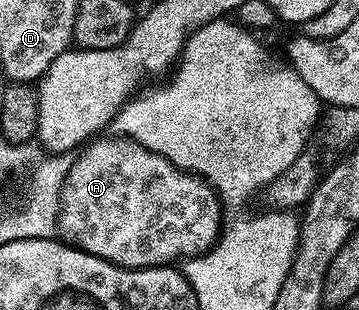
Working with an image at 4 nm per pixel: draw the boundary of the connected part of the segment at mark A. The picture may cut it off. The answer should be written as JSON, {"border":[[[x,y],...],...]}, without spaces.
{"border":[[[100,140],[94,141],[91,144],[93,146],[88,145],[86,149],[82,151],[84,154],[81,155],[80,158],[76,157],[74,161],[72,161],[71,171],[68,172],[66,178],[64,178],[63,188],[59,191],[59,225],[57,230],[61,235],[63,242],[84,250],[86,254],[92,254],[98,258],[104,258],[106,262],[112,262],[114,266],[125,266],[128,268],[166,266],[174,263],[174,258],[179,258],[178,260],[186,260],[188,258],[204,254],[211,249],[221,233],[218,202],[220,199],[217,197],[216,191],[212,189],[206,181],[200,180],[194,173],[177,169],[173,163],[169,160],[165,160],[160,154],[154,154],[151,150],[144,149],[134,141],[99,141]]]}

